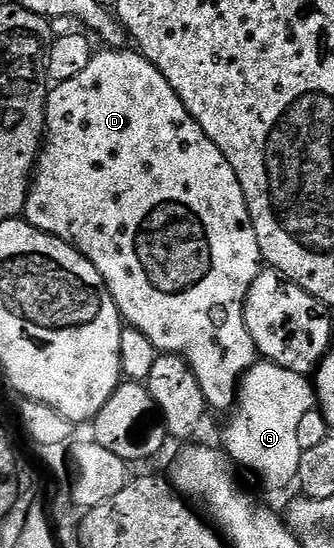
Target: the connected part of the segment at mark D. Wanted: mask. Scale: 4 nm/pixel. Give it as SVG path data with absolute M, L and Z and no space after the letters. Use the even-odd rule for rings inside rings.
M108 47L103 51L105 53L93 52L90 63L86 63L84 70L79 75L74 75L74 79L66 79L51 86L48 94L46 136L36 162L28 201L24 204L23 220L38 231L62 239L67 245L74 246L86 259L90 259L90 263L98 267L121 318L131 328L142 331L142 335L146 335L146 339L150 339L150 343L154 343L161 354L175 353L191 367L209 410L231 410L236 403L241 377L258 360L254 339L250 339L246 331L244 304L246 295L262 268L258 235L254 235L250 211L246 207L238 175L234 175L234 167L230 167L226 155L218 151L206 131L202 131L190 111L186 111L174 87L166 83L163 75L141 53L128 47Z

